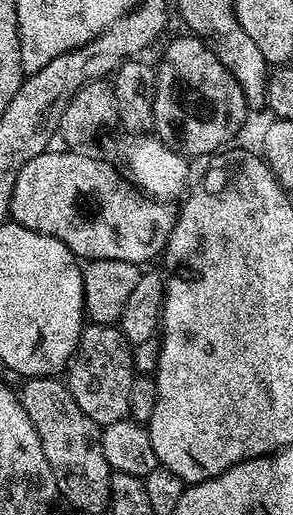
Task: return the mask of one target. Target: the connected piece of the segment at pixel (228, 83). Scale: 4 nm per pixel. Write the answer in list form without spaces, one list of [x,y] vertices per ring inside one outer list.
[[[185,36],[168,42],[162,53],[162,62],[157,62],[154,129],[157,136],[167,143],[173,142],[174,132],[179,129],[182,132],[178,137],[182,144],[180,149],[187,158],[209,158],[225,150],[231,144],[229,141],[241,131],[248,106],[244,91],[240,91],[240,83],[236,83],[232,71],[212,55],[200,38]]]

